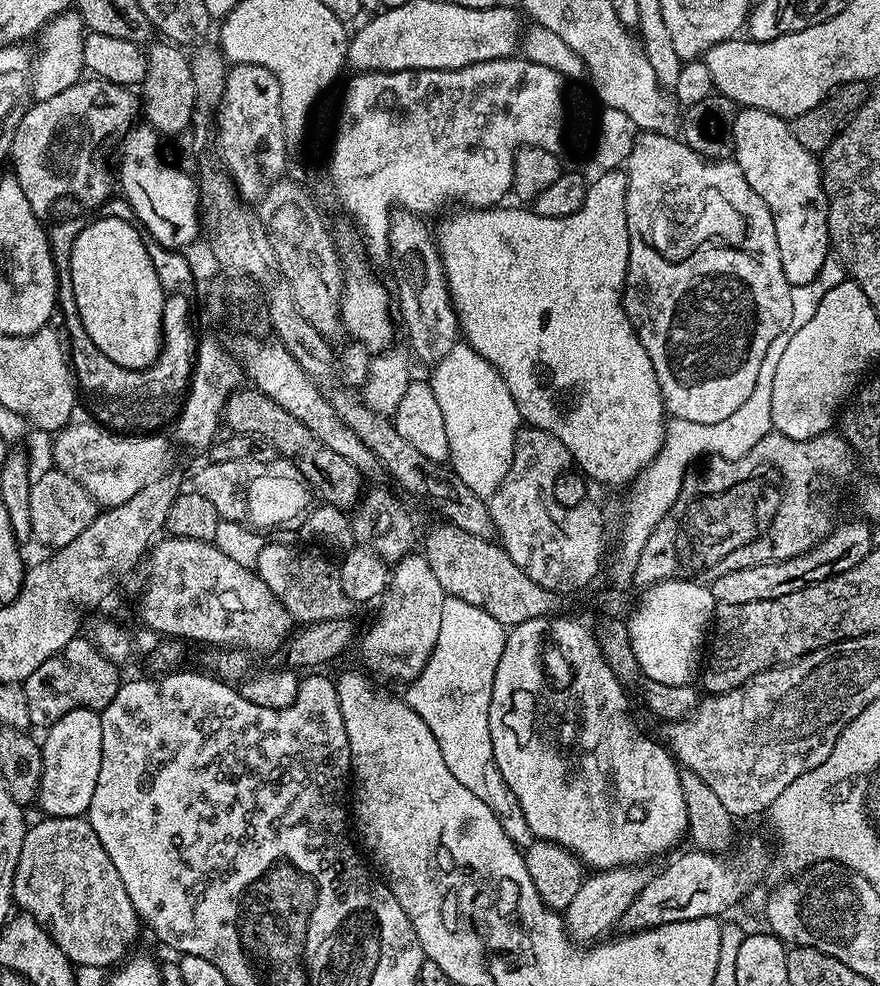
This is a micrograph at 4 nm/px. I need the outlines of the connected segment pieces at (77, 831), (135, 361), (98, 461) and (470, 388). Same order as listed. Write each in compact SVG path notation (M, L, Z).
M49 816L41 819L29 827L22 842L12 891L15 907L21 913L33 916L54 937L73 965L111 969L129 955L128 947L142 929L142 921L130 902L130 894L126 894L118 870L114 870L114 862L110 862L110 854L106 854L102 842L98 842L98 834L94 834L94 826L90 826L87 818Z
M100 216L88 220L82 234L74 238L70 254L70 279L74 281L74 302L82 314L82 326L90 334L90 342L123 368L148 368L155 364L163 346L164 305L166 293L158 282L154 265L150 262L150 244L141 229L131 220Z
M88 420L81 424L69 422L55 433L52 459L59 471L77 480L96 499L97 505L104 508L122 506L122 502L128 502L138 490L142 490L142 486L169 467L168 440L164 434L125 436L109 432L104 425Z
M458 342L438 363L431 365L430 383L434 398L438 398L438 407L442 409L442 422L445 426L446 442L448 443L447 463L474 494L490 497L496 492L498 486L506 478L510 470L510 462L516 445L516 434L521 427L520 411L516 408L514 398L500 377L500 372L482 358L471 346Z

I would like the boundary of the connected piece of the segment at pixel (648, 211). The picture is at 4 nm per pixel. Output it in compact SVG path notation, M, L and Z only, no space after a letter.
M640 132L632 140L632 149L622 165L625 178L624 197L626 198L626 226L630 234L630 258L628 272L624 275L624 294L622 303L626 318L630 318L630 326L636 331L638 342L650 354L650 362L654 366L654 374L658 378L660 393L664 399L664 410L669 417L686 422L722 422L722 418L730 418L750 394L754 394L754 382L758 382L758 370L762 370L762 358L766 358L766 349L774 338L784 336L792 318L792 289L788 279L782 274L782 262L778 258L778 234L774 234L774 218L750 190L750 182L736 184L736 176L743 176L735 159L725 158L706 162L703 156L697 155L683 139L675 135L663 136L657 132Z

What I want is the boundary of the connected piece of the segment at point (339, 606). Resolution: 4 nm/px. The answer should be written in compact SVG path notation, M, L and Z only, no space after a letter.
M270 542L262 550L262 554L258 554L254 570L276 595L278 602L288 611L293 621L307 626L317 624L319 620L347 617L350 612L348 611L350 602L344 596L337 565L331 564L327 560L329 557L319 551L308 551L312 552L291 548L288 544Z

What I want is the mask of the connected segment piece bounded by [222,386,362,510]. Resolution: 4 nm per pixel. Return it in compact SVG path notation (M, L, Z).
M241 386L232 393L224 407L222 420L226 428L228 424L229 433L248 432L270 441L283 459L302 470L302 478L306 478L308 487L323 503L345 510L355 509L360 503L362 477L357 468L350 466L342 454L334 454L334 450L322 446L322 442L318 442L318 438L314 438L314 434L310 434L310 430L306 430L306 426L302 426L294 414L286 414L282 406L278 406L255 386Z

